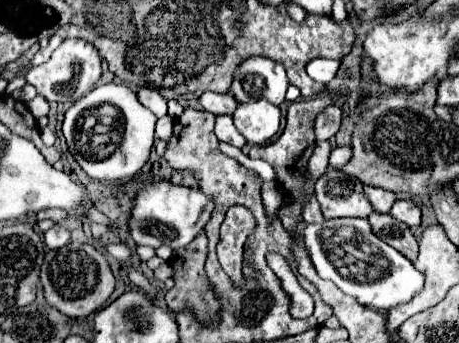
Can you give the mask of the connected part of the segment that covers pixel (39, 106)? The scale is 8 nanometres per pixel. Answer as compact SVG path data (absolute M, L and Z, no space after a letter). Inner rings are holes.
M40 95L27 102L26 105L36 119L47 116L50 109L49 102Z

